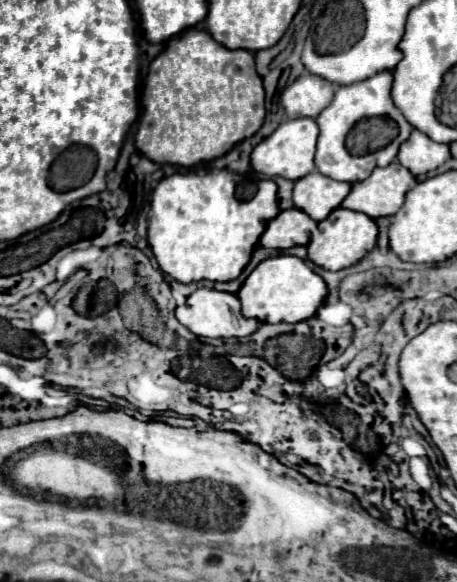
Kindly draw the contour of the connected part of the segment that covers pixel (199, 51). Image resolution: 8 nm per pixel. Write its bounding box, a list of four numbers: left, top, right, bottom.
[136,28,264,166]

